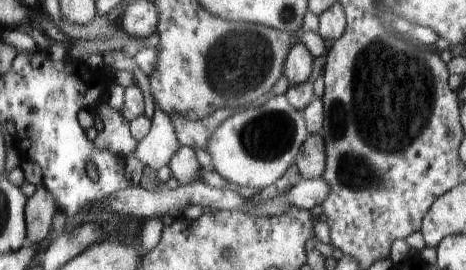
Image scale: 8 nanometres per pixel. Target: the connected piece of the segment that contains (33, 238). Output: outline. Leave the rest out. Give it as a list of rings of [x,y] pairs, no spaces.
[[[36,185],[35,193],[25,206],[25,223],[28,224],[29,245],[38,245],[49,235],[51,219],[59,209],[53,194],[43,185]]]

